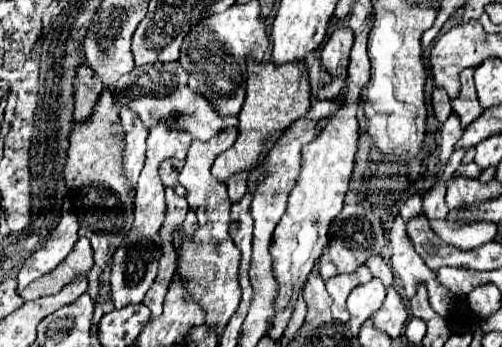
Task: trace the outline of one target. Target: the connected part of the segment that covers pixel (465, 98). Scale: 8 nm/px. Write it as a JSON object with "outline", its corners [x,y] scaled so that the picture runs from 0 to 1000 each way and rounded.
{"outline":[[[928,196],[928,202],[916,213],[920,259],[916,259],[912,282],[900,288],[900,317],[904,317],[904,329],[916,340],[920,369],[932,369],[932,363],[960,329],[960,311],[956,311],[956,300],[952,300],[952,288],[948,288],[948,259],[944,259],[940,207],[944,207],[944,202]]]}

